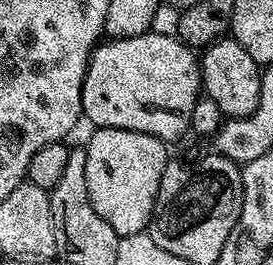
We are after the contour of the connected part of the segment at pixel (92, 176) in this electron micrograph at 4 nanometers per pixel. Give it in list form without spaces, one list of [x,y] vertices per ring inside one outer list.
[[[100,129],[85,142],[85,187],[89,191],[89,203],[113,231],[121,237],[140,236],[150,226],[151,212],[155,210],[157,191],[161,187],[161,175],[165,171],[169,154],[168,146],[153,135],[145,135],[128,129]]]

